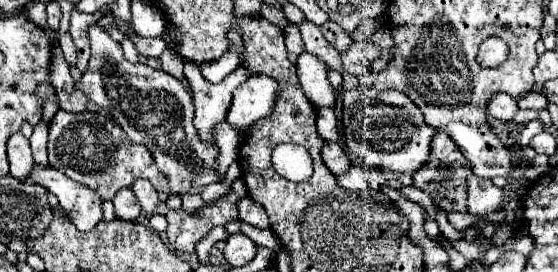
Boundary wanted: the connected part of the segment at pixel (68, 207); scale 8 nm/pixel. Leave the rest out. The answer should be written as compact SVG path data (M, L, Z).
M33 166L29 180L37 182L37 184L45 186L49 192L53 192L59 200L59 206L69 214L69 220L79 230L91 230L103 218L101 196L95 190L89 190L87 186L73 182L59 170Z

